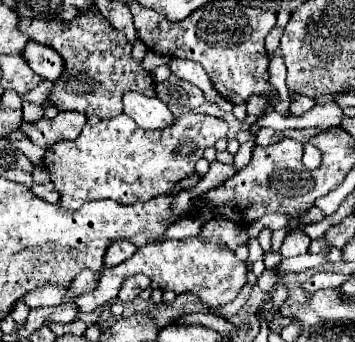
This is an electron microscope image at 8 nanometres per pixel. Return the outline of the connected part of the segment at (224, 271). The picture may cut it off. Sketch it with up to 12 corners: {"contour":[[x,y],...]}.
{"contour":[[200,236],[148,244],[76,296],[92,312],[132,274],[208,306],[236,298],[246,266]]}

